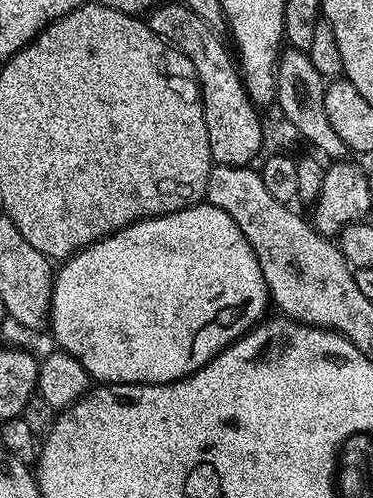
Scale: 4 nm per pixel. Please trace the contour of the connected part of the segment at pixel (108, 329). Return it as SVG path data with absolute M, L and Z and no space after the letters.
M206 203L191 205L176 213L166 213L160 217L146 217L143 221L134 221L123 229L86 245L72 257L66 258L58 266L51 286L51 315L49 330L55 336L60 350L73 355L85 367L85 371L96 382L109 385L170 385L182 377L196 373L205 363L209 363L220 351L250 333L260 321L264 320L269 309L269 294L265 275L261 275L261 263L257 263L257 255L253 255L253 247L249 247L249 239L241 235L241 227L221 211L221 207L213 207Z

